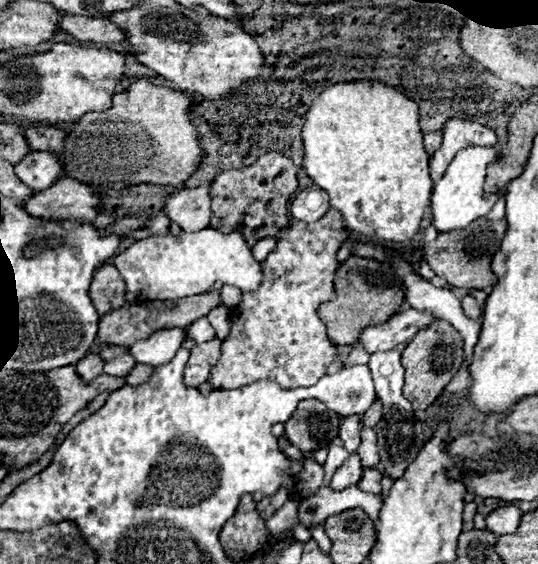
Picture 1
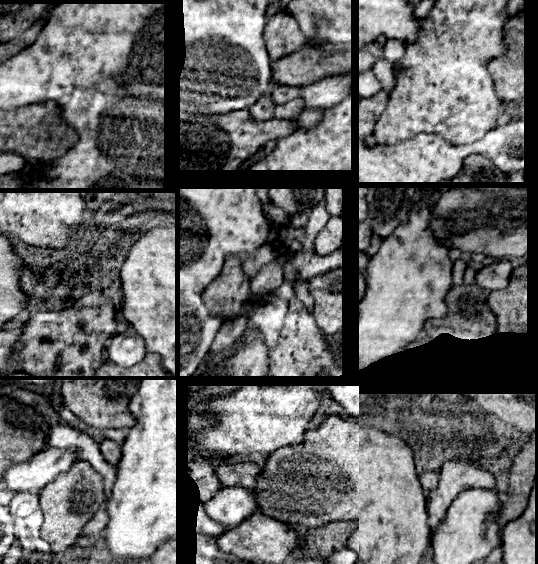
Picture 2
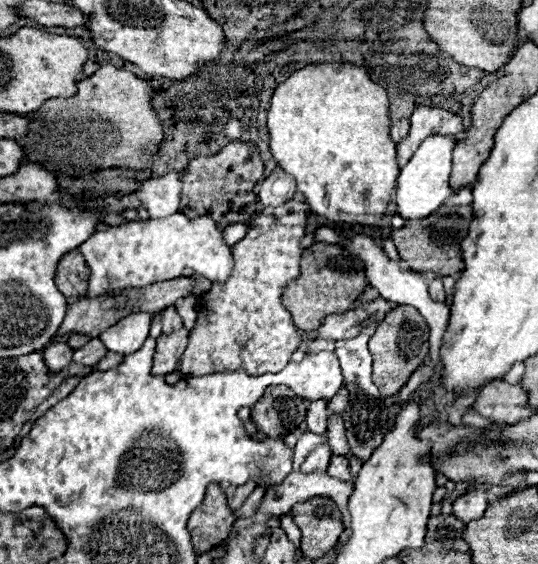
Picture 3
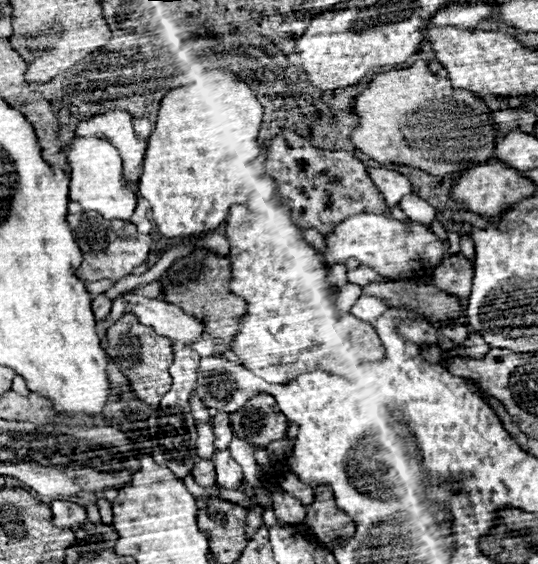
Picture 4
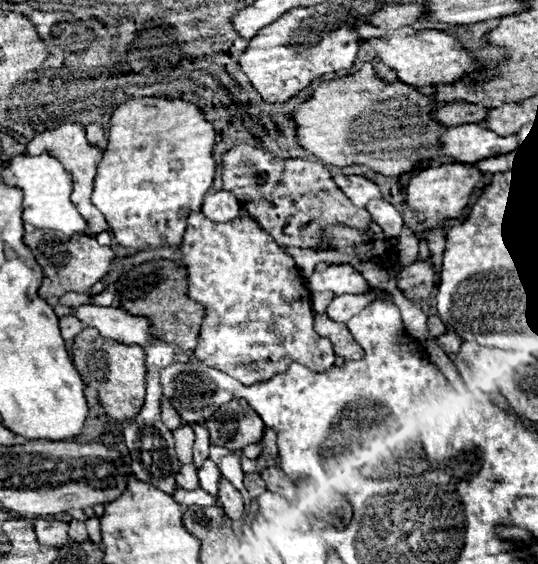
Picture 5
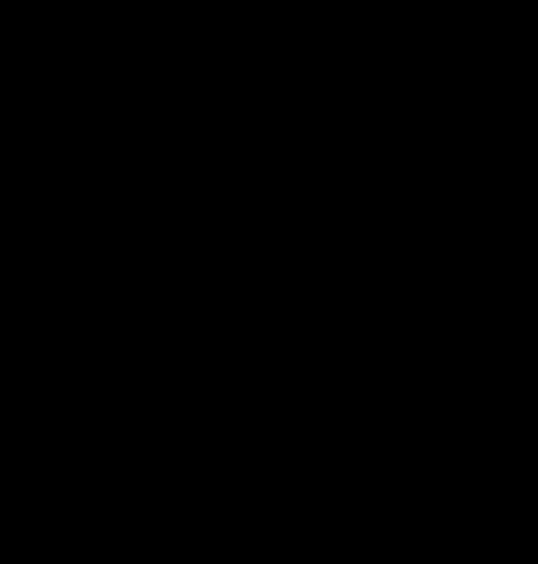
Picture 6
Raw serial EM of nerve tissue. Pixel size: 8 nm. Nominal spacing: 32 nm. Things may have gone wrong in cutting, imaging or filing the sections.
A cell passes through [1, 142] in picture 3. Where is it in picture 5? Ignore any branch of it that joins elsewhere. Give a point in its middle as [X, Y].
[469, 144]

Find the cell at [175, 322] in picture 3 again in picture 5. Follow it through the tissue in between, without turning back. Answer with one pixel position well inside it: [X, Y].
[344, 308]

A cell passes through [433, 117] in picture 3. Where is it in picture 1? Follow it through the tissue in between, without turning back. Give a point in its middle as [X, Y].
[457, 135]

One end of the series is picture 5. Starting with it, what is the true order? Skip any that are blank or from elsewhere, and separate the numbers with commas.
5, 4, 2, 1, 3

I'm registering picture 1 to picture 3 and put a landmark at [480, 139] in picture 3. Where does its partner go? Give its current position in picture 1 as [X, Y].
[513, 153]

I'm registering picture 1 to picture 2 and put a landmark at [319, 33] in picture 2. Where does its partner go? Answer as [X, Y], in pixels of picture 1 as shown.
[147, 290]

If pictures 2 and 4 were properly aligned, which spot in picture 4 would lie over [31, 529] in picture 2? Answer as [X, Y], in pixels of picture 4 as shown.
[180, 381]

